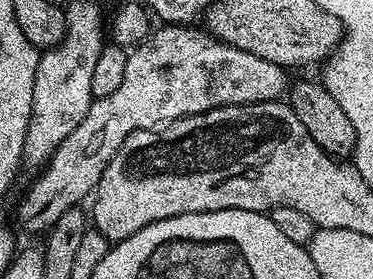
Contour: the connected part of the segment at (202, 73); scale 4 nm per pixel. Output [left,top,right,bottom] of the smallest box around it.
[18,25,287,233]

